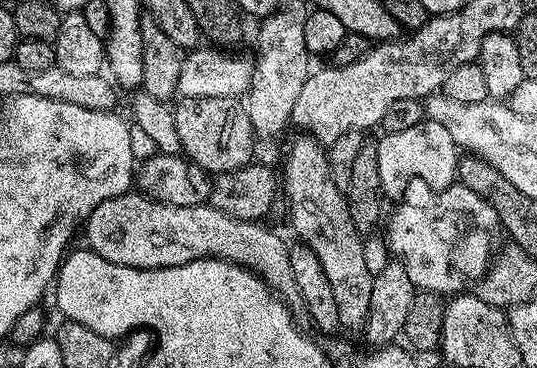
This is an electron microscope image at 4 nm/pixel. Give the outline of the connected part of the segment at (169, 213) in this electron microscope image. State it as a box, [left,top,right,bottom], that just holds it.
[84,193,307,320]

